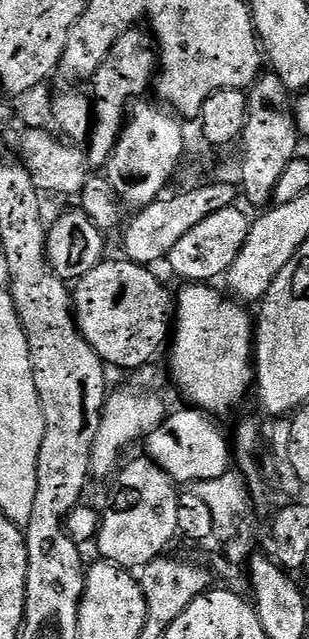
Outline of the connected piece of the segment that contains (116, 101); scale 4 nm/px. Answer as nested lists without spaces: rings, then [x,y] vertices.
[[[134,27],[123,35],[119,35],[115,47],[111,47],[111,51],[107,51],[107,59],[103,59],[103,63],[99,63],[99,67],[92,75],[93,123],[87,138],[87,146],[89,145],[87,164],[90,170],[101,171],[108,166],[117,141],[121,138],[121,130],[127,124],[127,114],[130,112],[131,106],[135,99],[142,96],[140,93],[148,85],[150,88],[151,80],[159,68],[159,59],[154,49],[155,42],[152,36],[144,28],[142,29]]]

